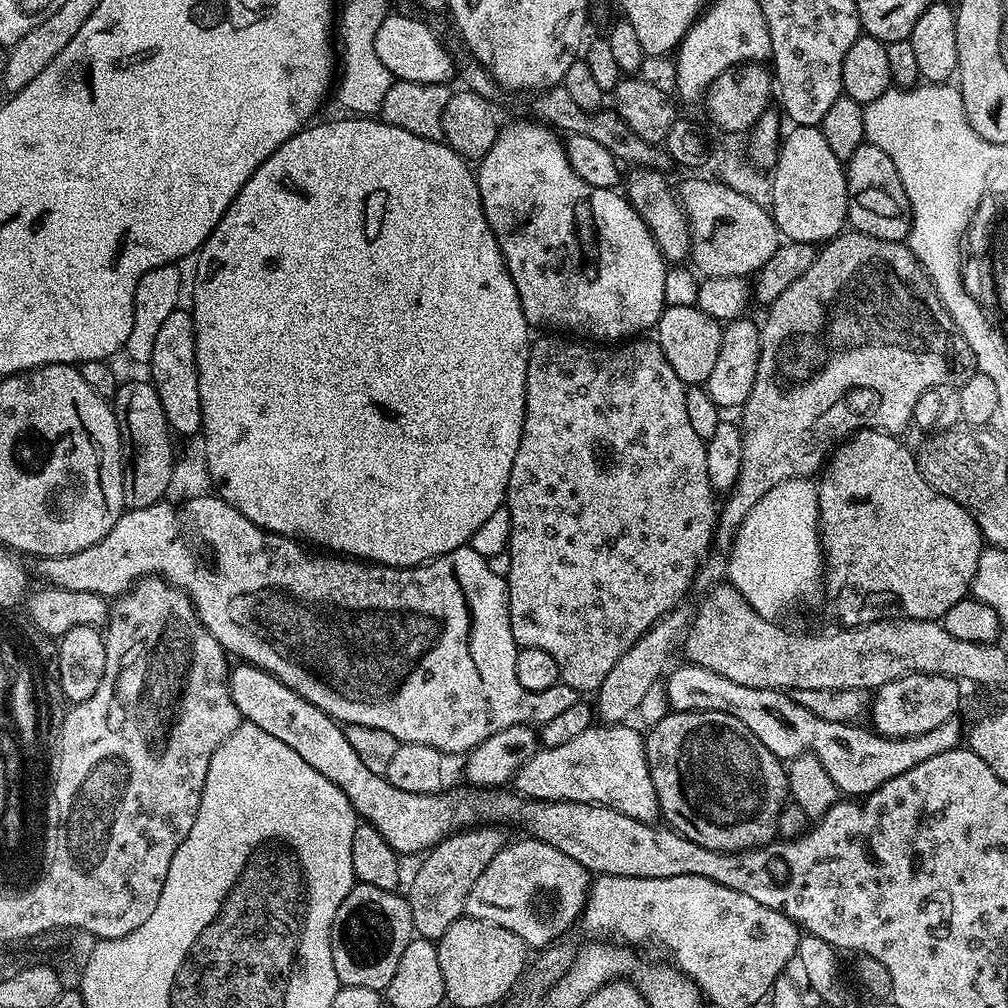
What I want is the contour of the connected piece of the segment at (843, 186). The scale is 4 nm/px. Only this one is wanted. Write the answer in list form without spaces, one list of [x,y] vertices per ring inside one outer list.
[[[789,127],[780,141],[776,166],[771,169],[772,221],[788,242],[823,245],[845,231],[848,224],[848,178],[845,165],[834,153],[819,127]]]

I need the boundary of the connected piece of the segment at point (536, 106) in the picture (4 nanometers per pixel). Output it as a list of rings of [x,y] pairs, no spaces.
[[[562,86],[533,95],[531,100],[533,112],[531,115],[539,123],[547,124],[549,128],[559,130],[564,134],[594,138],[594,142],[602,142],[602,146],[606,146],[606,150],[610,150],[615,154],[617,160],[625,165],[632,164],[628,166],[643,166],[657,170],[664,170],[669,167],[668,153],[664,151],[663,147],[638,138],[638,134],[634,134],[634,130],[630,130],[630,126],[626,126],[626,122],[622,122],[622,118],[615,110],[584,112],[582,106],[576,105],[574,98],[570,98],[570,94],[566,94],[566,90]]]

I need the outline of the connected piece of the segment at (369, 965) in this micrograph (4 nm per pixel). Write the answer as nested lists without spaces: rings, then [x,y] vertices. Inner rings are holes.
[[[357,882],[338,906],[332,923],[332,957],[338,982],[341,986],[366,986],[366,990],[383,993],[413,938],[410,906],[399,891],[387,892]]]

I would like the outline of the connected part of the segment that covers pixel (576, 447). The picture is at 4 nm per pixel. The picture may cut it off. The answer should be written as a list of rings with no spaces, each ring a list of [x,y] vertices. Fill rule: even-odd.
[[[560,334],[541,336],[544,337],[537,344],[535,341],[528,353],[524,429],[518,442],[518,454],[514,454],[514,466],[510,466],[506,497],[506,507],[512,516],[506,549],[510,626],[520,648],[546,650],[546,654],[554,657],[563,684],[573,688],[577,694],[592,694],[602,686],[602,678],[610,674],[614,662],[618,662],[618,658],[622,658],[622,654],[626,654],[626,650],[630,650],[630,646],[634,646],[644,632],[649,632],[666,613],[677,607],[688,588],[690,592],[696,572],[714,544],[718,496],[706,470],[708,445],[698,438],[686,414],[686,385],[680,381],[678,374],[674,374],[674,366],[666,362],[666,354],[662,354],[655,339],[636,338],[619,346],[600,346],[595,356],[587,348],[589,345],[579,339],[565,338]]]

